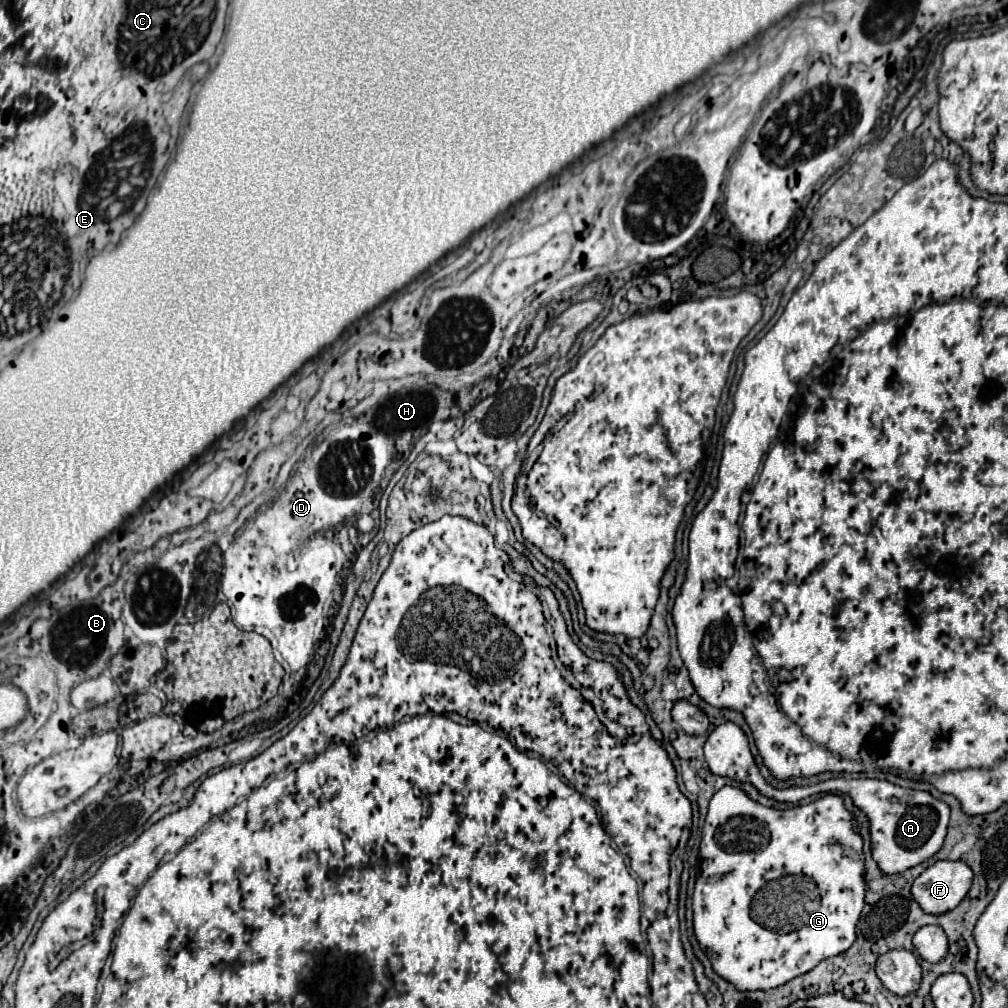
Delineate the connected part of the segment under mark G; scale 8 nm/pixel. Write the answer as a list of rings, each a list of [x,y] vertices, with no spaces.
[[[722,787],[714,797],[710,799],[704,831],[702,831],[702,843],[700,843],[700,877],[696,879],[696,889],[692,895],[692,909],[694,909],[694,933],[700,943],[700,947],[706,951],[710,965],[716,975],[732,983],[738,991],[766,991],[774,989],[778,985],[788,983],[790,979],[814,969],[820,961],[828,957],[836,957],[844,953],[856,939],[856,921],[864,907],[864,853],[862,853],[862,837],[854,831],[854,817],[846,811],[842,799],[838,795],[824,795],[818,801],[812,801],[808,805],[798,805],[794,809],[776,811],[764,805],[758,805],[752,801],[742,789],[738,787]]]

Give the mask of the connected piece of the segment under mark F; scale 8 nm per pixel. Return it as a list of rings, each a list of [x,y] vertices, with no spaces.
[[[936,861],[914,879],[910,891],[926,913],[942,915],[966,897],[970,885],[972,869],[964,861]]]

